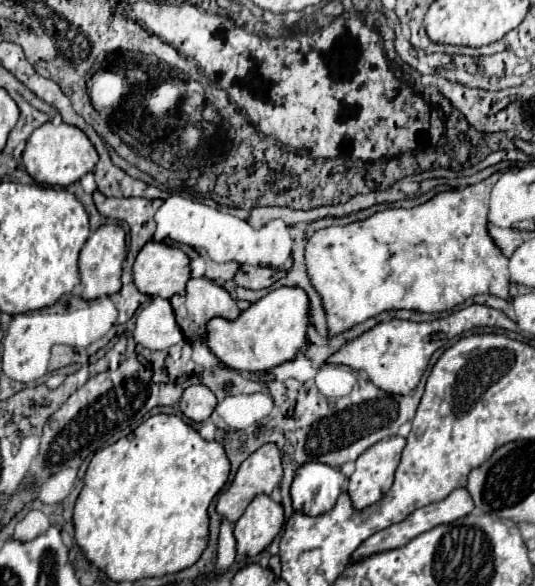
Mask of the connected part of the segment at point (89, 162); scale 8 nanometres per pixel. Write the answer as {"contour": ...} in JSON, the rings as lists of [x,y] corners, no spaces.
{"contour":[[[45,122],[27,140],[27,146],[23,150],[23,164],[29,176],[39,184],[69,186],[71,182],[77,182],[83,174],[93,170],[93,166],[97,164],[97,152],[91,140],[77,126],[71,124],[55,126],[53,122]]]}

